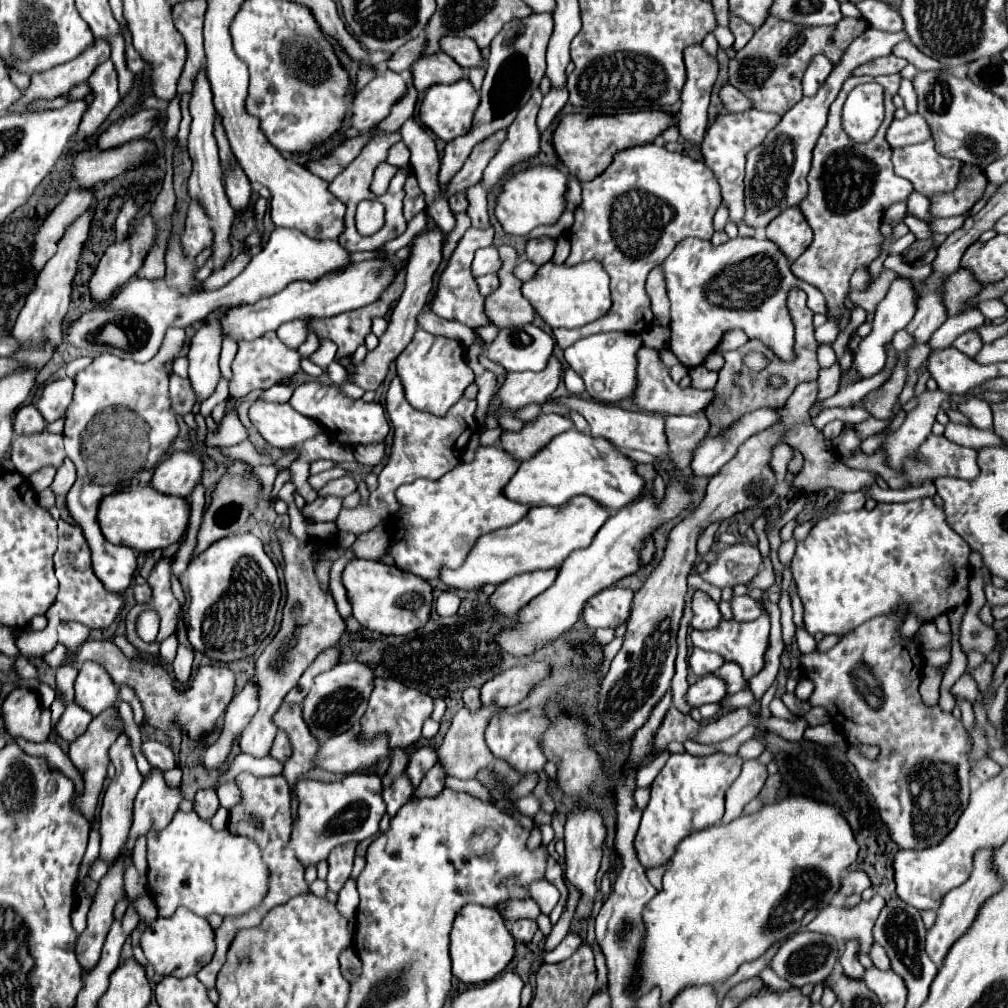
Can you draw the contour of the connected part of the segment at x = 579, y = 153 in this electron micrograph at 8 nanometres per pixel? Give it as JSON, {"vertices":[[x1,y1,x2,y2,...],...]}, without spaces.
{"vertices":[[635,112,635,114,613,114,613,116,589,116,583,118,583,114,565,114,557,126,557,130,553,132,553,148,557,152,557,158,567,166,569,174,575,176,579,182,587,182,593,180,593,176,601,174,607,166,609,160,613,158,613,152,631,148,631,146,639,146,645,142,653,142,665,128,669,128,671,124,675,124,677,120,665,112]]}

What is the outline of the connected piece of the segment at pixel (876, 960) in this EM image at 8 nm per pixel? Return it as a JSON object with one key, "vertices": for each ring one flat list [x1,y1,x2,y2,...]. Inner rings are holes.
{"vertices":[[873,944,871,946,871,952,869,952,869,958,873,960,873,964,877,966,877,968,891,968,889,966,889,958,887,958,887,954,885,954,885,950,879,946,879,944]]}

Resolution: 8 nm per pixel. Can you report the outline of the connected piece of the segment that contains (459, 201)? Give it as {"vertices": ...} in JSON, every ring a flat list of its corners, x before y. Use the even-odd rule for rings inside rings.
{"vertices":[[461,194,461,196,451,196,451,198,449,198,449,206,451,206,453,214,463,214,463,212,467,212,467,208,469,208,465,194]]}

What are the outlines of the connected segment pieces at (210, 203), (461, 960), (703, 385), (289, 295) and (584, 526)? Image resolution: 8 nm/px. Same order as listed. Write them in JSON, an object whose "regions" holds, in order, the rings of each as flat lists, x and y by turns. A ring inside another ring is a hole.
{"regions":[[[201,72,201,76,197,76,197,88,193,90,191,96,191,116,193,116,193,124,191,124,191,134,189,134,189,156,193,162,193,172,189,178,189,196,201,200,203,208,207,210,209,218,215,224,215,240,213,240,213,268,219,270,227,264,229,254,231,254,231,244,229,244,229,230,235,218,233,208,229,206,229,200,225,196,225,188,223,188,223,168,219,162,219,154,217,154,217,142,213,136,213,118,215,118,215,106,213,106,213,96,211,96,211,88,209,82,205,80,205,74]],[[469,904,457,912,453,930,451,930,451,962,453,976,463,984,481,984,493,980,505,970,515,954,515,940,505,928,503,916,483,904]],[[704,365,689,370,691,386,699,389,713,389,718,381,718,373,709,371]],[[367,260,353,264,353,268,347,268,345,272,339,272,339,276,329,276,329,280,317,280,317,284,305,284,305,282,293,282,287,284,281,292,261,298,255,304,237,306,225,312,221,318,221,330,223,338,233,338,239,342,251,342,261,338,267,332,275,332,281,324,293,322,297,318,323,318,323,316,337,316,347,310,355,310,361,306,367,306,379,298,379,294,387,288,387,284,395,276,395,262,391,260]],[[575,496,573,500,561,504,561,506,535,506,529,508,527,516,521,518,517,524,509,526,509,528,499,528,495,532,489,532,485,536,481,536,475,546,471,548,467,560,463,562,463,566,451,570,451,568,441,568,439,572,439,580,443,584,447,584,449,588,455,590,481,590,485,584,503,584,505,580,523,574,523,572,533,572,533,570,545,570,545,568,553,568,553,566,561,566,563,560,579,548,587,548,593,540,593,536,597,534,597,530,603,526,603,522,609,518,609,512,605,508,601,508,595,500,587,498,587,496]]]}

